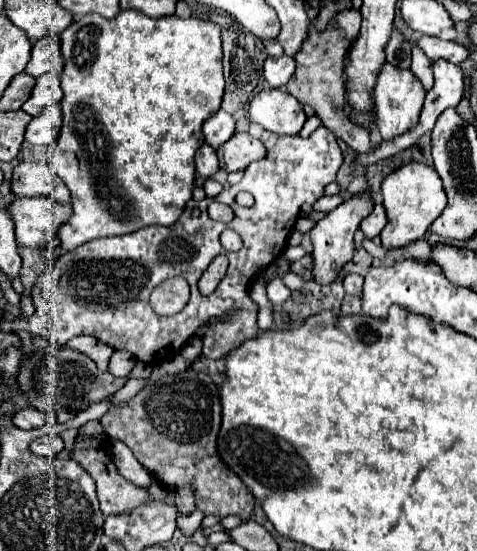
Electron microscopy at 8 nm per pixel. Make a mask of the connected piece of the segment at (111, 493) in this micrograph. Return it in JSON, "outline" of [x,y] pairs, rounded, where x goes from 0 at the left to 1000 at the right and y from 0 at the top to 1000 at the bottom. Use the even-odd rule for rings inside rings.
{"outline":[[[220,809],[187,813],[187,817],[157,817],[153,831],[170,838],[182,860],[199,871],[203,904],[212,911],[212,929],[220,936],[279,926],[296,911],[304,911],[308,893],[275,878],[258,864],[249,864],[241,842],[229,831],[229,817]]]}

